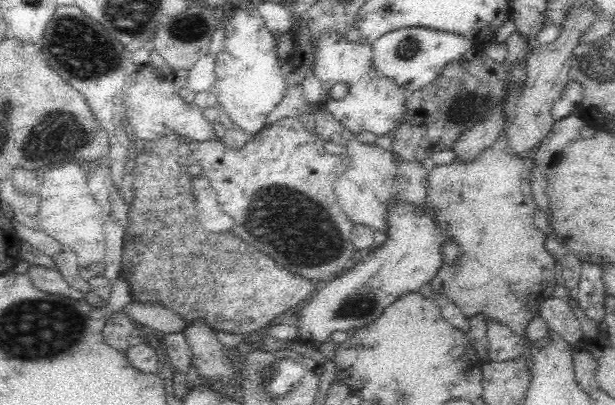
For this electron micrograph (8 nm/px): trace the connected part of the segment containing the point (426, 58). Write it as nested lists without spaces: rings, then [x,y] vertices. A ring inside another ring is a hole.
[[[423,27],[400,28],[383,34],[372,46],[373,67],[379,75],[393,79],[400,88],[415,92],[438,78],[446,66],[476,51],[476,43],[462,34]]]

